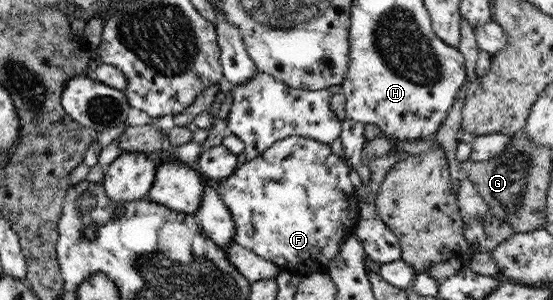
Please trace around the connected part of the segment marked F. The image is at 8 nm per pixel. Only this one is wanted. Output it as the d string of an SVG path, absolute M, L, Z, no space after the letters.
M289 136L275 141L257 157L236 167L230 176L220 180L215 191L235 224L234 243L261 259L271 260L281 270L302 278L320 271L326 273L329 261L333 261L345 238L354 233L358 224L359 198L348 173L349 163L344 157L332 154L328 144L311 138Z

